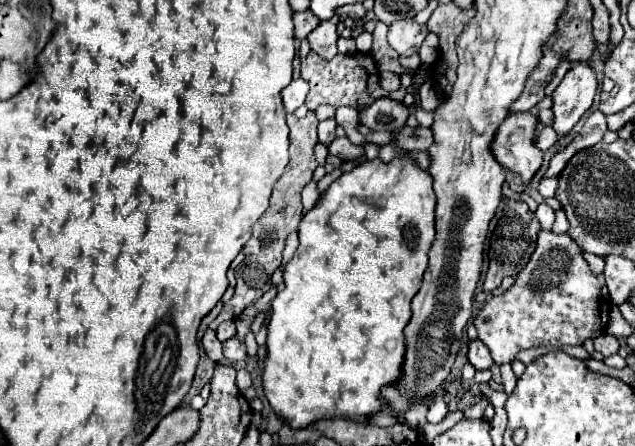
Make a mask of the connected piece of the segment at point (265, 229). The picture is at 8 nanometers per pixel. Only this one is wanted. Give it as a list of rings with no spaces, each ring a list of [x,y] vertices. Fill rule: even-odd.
[[[309,110],[305,118],[295,118],[295,116],[289,116],[287,118],[287,124],[291,128],[291,134],[289,134],[289,164],[285,166],[281,178],[275,182],[273,186],[273,194],[271,194],[271,204],[267,208],[267,212],[257,220],[257,224],[253,226],[253,234],[249,238],[249,242],[245,244],[245,260],[237,266],[235,270],[235,276],[237,276],[237,286],[235,286],[235,294],[229,302],[223,304],[223,310],[221,314],[209,324],[211,330],[217,330],[217,326],[225,320],[233,320],[237,318],[247,304],[259,300],[271,286],[271,282],[263,282],[263,272],[267,274],[267,278],[273,276],[275,268],[281,264],[281,252],[283,252],[283,246],[285,246],[285,238],[291,234],[291,232],[297,232],[299,228],[299,220],[301,220],[301,190],[303,186],[311,180],[313,176],[313,170],[317,168],[317,162],[315,162],[315,156],[313,156],[313,148],[317,144],[317,124],[319,120],[315,118],[315,112]]]

